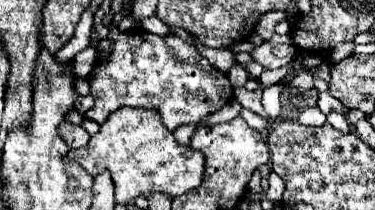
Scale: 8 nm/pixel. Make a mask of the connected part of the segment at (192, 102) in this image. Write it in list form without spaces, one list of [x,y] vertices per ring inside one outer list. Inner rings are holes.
[[[142,28],[130,32],[110,32],[114,38],[112,58],[96,62],[94,80],[90,80],[96,104],[84,114],[86,118],[104,124],[118,108],[154,108],[160,112],[164,126],[176,130],[182,124],[202,122],[233,98],[234,88],[224,72],[214,68],[194,44],[182,42],[176,34],[160,38]]]

